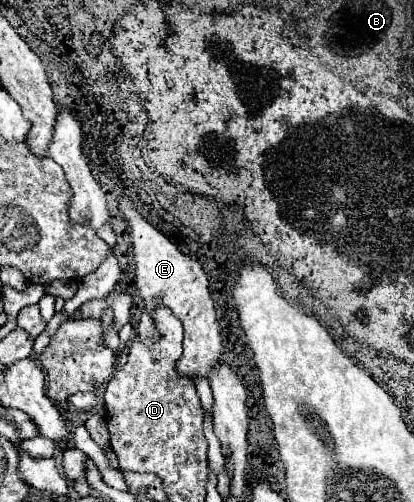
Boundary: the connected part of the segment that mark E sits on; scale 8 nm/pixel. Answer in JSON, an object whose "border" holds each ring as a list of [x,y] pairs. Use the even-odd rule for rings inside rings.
{"border":[[[123,196],[119,198],[119,210],[125,216],[131,228],[131,242],[133,242],[133,256],[137,264],[137,278],[135,284],[149,304],[159,292],[163,294],[161,304],[169,306],[173,314],[183,322],[185,340],[183,340],[183,356],[177,362],[177,372],[183,376],[205,376],[209,370],[221,360],[221,334],[219,322],[215,318],[215,306],[209,294],[207,276],[201,264],[187,254],[183,254],[169,238],[165,238],[155,226],[145,222],[139,212],[135,212],[133,204]]]}

